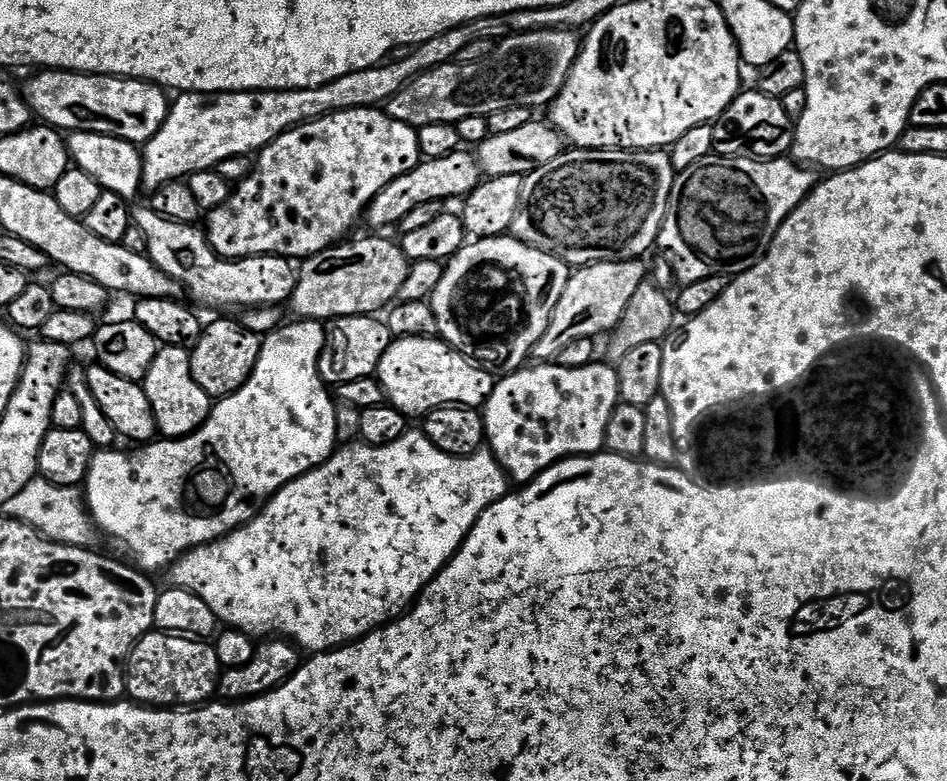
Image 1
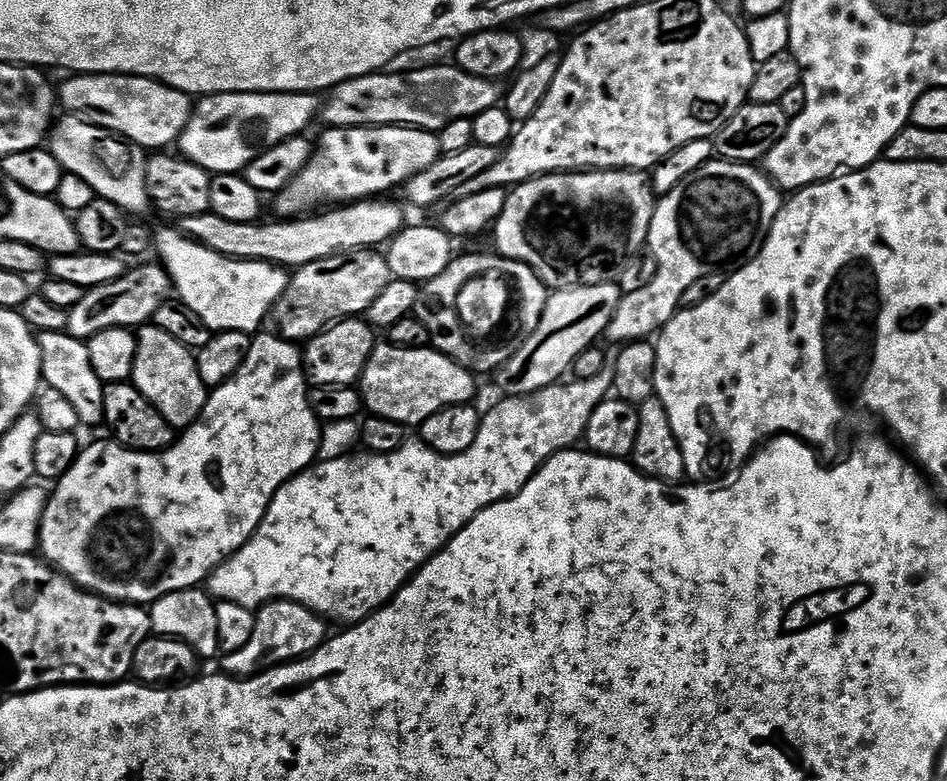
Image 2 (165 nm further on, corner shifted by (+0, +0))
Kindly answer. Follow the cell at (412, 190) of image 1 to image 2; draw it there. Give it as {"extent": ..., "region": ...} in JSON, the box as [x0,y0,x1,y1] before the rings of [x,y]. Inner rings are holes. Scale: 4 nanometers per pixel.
{"extent":[178,198,406,270],"region":[[[392,198],[358,200],[332,206],[319,214],[309,214],[303,218],[280,218],[275,221],[277,224],[226,222],[226,218],[218,218],[209,210],[201,216],[183,217],[178,228],[191,240],[218,254],[239,260],[261,260],[279,264],[285,270],[295,270],[342,252],[357,252],[360,248],[376,250],[387,245],[406,224],[403,210],[388,199]]]}

